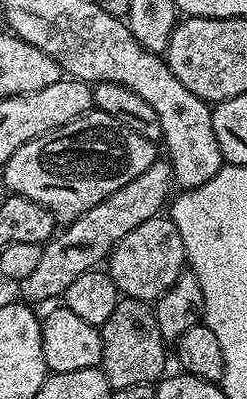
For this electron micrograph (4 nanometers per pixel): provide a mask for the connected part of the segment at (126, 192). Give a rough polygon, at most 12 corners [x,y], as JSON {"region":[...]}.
{"region":[[157,159],[43,246],[17,289],[62,298],[115,245],[160,216],[171,163]]}

